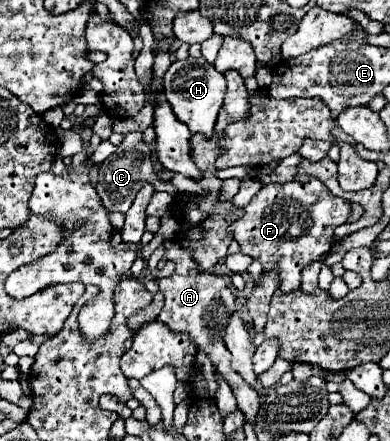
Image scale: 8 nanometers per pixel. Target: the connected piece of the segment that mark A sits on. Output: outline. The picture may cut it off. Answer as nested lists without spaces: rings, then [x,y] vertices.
[[[164,241],[166,247],[166,261],[174,261],[176,263],[176,271],[170,277],[158,277],[160,283],[160,291],[164,293],[164,307],[160,311],[160,321],[166,323],[174,333],[186,333],[190,337],[190,341],[208,355],[208,359],[212,361],[214,369],[224,377],[224,381],[232,387],[232,393],[238,401],[238,407],[242,409],[242,413],[246,415],[246,421],[254,423],[254,417],[258,413],[260,407],[260,397],[256,393],[256,389],[252,389],[250,385],[246,385],[242,381],[242,377],[238,377],[238,373],[232,371],[230,367],[230,353],[224,345],[224,329],[232,317],[234,309],[235,296],[232,293],[228,283],[223,277],[218,277],[213,273],[201,272],[194,269],[194,261],[192,257],[186,253],[186,249],[178,249],[178,245],[174,245],[174,241]]]

